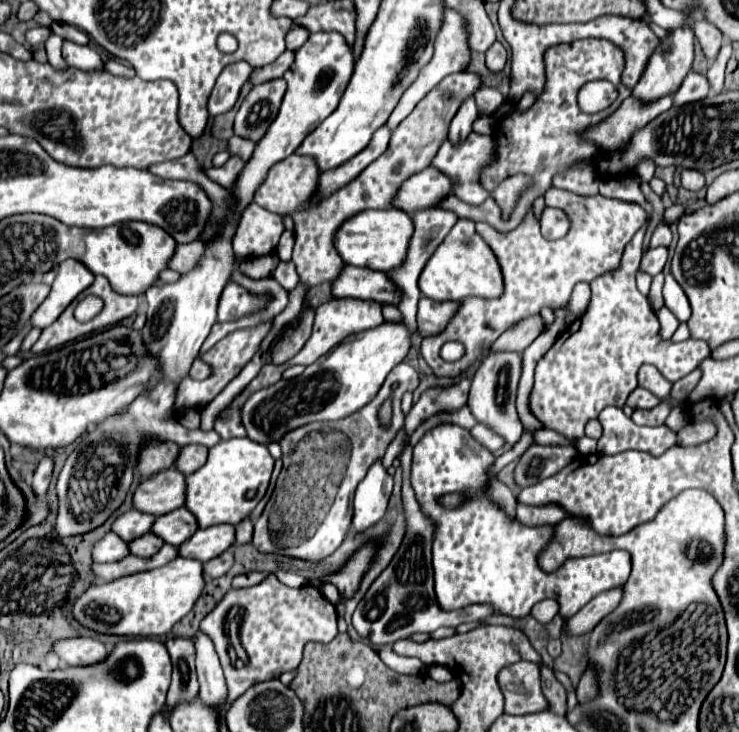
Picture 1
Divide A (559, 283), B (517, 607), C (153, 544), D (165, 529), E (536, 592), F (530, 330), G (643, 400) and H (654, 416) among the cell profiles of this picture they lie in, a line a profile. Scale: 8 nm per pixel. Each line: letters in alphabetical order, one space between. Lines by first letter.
A
B E
C
D
F
G
H

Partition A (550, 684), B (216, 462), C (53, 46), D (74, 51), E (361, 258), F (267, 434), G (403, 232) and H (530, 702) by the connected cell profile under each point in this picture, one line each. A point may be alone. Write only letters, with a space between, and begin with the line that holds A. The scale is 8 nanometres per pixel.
A
B
C
D
E G
F
H

